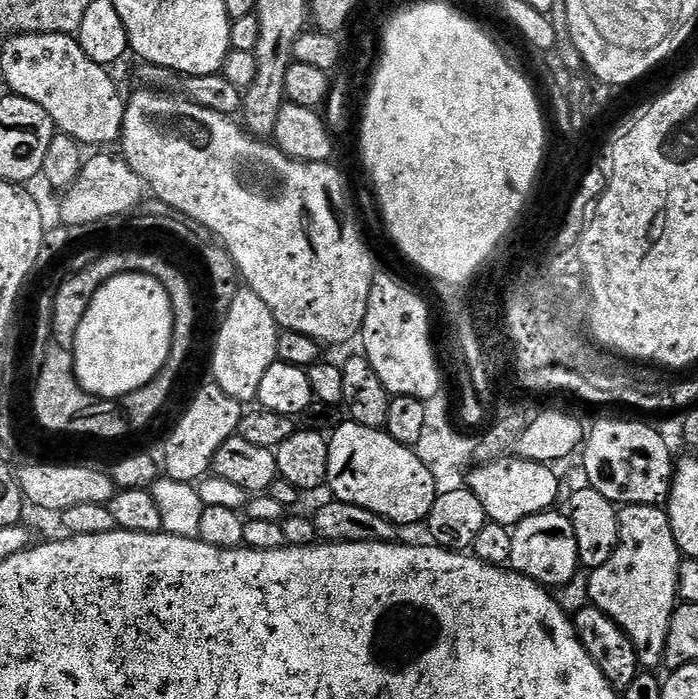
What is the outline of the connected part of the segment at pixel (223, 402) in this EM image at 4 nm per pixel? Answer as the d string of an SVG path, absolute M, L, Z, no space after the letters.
M208 382L205 388L198 389L193 394L188 409L181 414L180 421L164 440L163 475L174 482L187 484L196 484L207 477L212 471L214 454L218 454L222 442L236 435L245 411L245 405L230 398L215 382Z

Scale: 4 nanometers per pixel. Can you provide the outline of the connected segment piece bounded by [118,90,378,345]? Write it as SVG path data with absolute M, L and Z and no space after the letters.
M144 90L148 92L136 92L132 97L127 97L125 106L124 106L124 117L122 118L122 122L120 123L120 139L118 141L119 151L122 153L122 158L126 163L130 166L130 170L134 170L134 174L138 174L138 178L140 179L141 185L145 189L148 188L153 192L154 195L157 196L158 199L161 200L161 205L167 206L171 211L181 215L188 217L189 221L193 225L199 226L209 232L212 233L213 236L216 237L219 243L224 245L224 248L230 255L234 258L234 262L236 263L236 271L238 273L239 279L243 281L247 287L250 287L254 290L254 294L258 294L258 298L262 298L262 302L266 302L266 306L270 306L270 310L274 314L274 318L276 319L277 325L281 329L297 332L298 334L306 334L311 340L319 342L321 345L324 344L344 344L347 340L352 340L361 335L364 319L366 318L366 306L370 302L370 286L372 285L372 279L376 277L378 274L378 268L376 268L376 264L372 261L372 252L370 249L364 245L364 240L360 237L360 232L356 229L356 224L352 221L352 216L348 213L348 196L344 193L344 184L340 181L340 172L336 168L331 168L333 165L331 163L325 162L323 164L310 164L306 160L292 160L290 159L283 150L276 147L275 143L269 142L264 138L257 138L255 136L249 136L247 131L233 117L223 116L222 114L218 114L214 110L210 110L209 108L203 108L202 106L198 106L190 102L189 100L185 100L183 96L177 96L175 94L169 94L164 90Z

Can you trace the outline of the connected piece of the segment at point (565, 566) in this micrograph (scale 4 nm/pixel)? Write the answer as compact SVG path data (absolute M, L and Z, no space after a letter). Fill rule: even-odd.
M560 510L539 512L522 522L518 522L512 528L512 541L510 542L510 568L511 571L521 572L529 576L531 580L537 580L549 590L557 590L563 584L568 584L576 576L576 571L581 571L582 565L578 558L578 542L574 538L574 526L568 520L567 515Z

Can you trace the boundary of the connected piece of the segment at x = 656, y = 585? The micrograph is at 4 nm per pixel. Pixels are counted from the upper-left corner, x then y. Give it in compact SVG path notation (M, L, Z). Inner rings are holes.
M626 504L619 509L618 546L614 554L610 554L610 562L602 562L602 566L591 569L588 580L588 596L591 607L605 612L615 624L623 630L626 638L634 642L634 654L638 654L641 669L656 670L664 663L666 650L666 634L672 621L672 614L678 607L680 590L680 562L682 553L676 544L674 530L670 526L667 511L661 505L638 506Z

